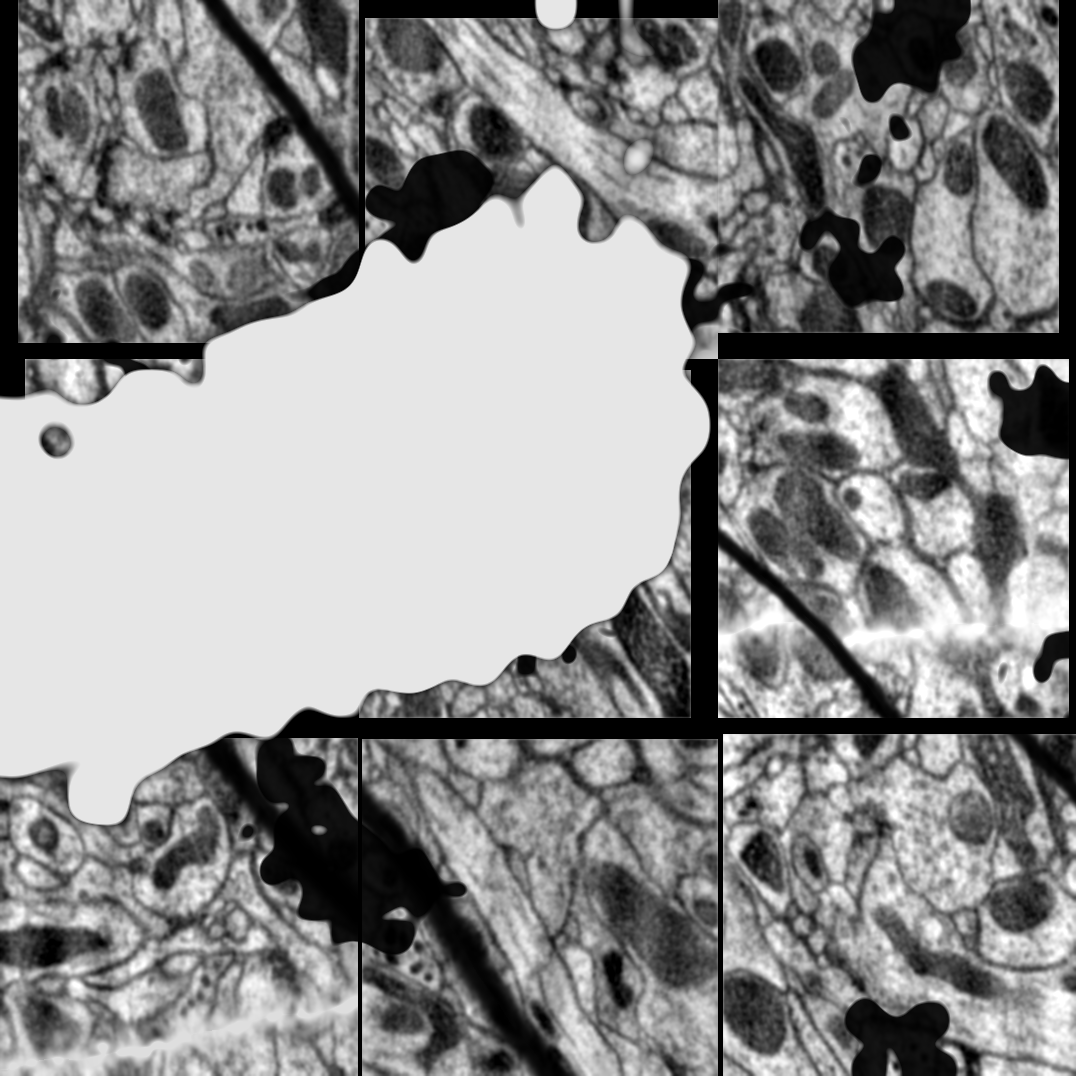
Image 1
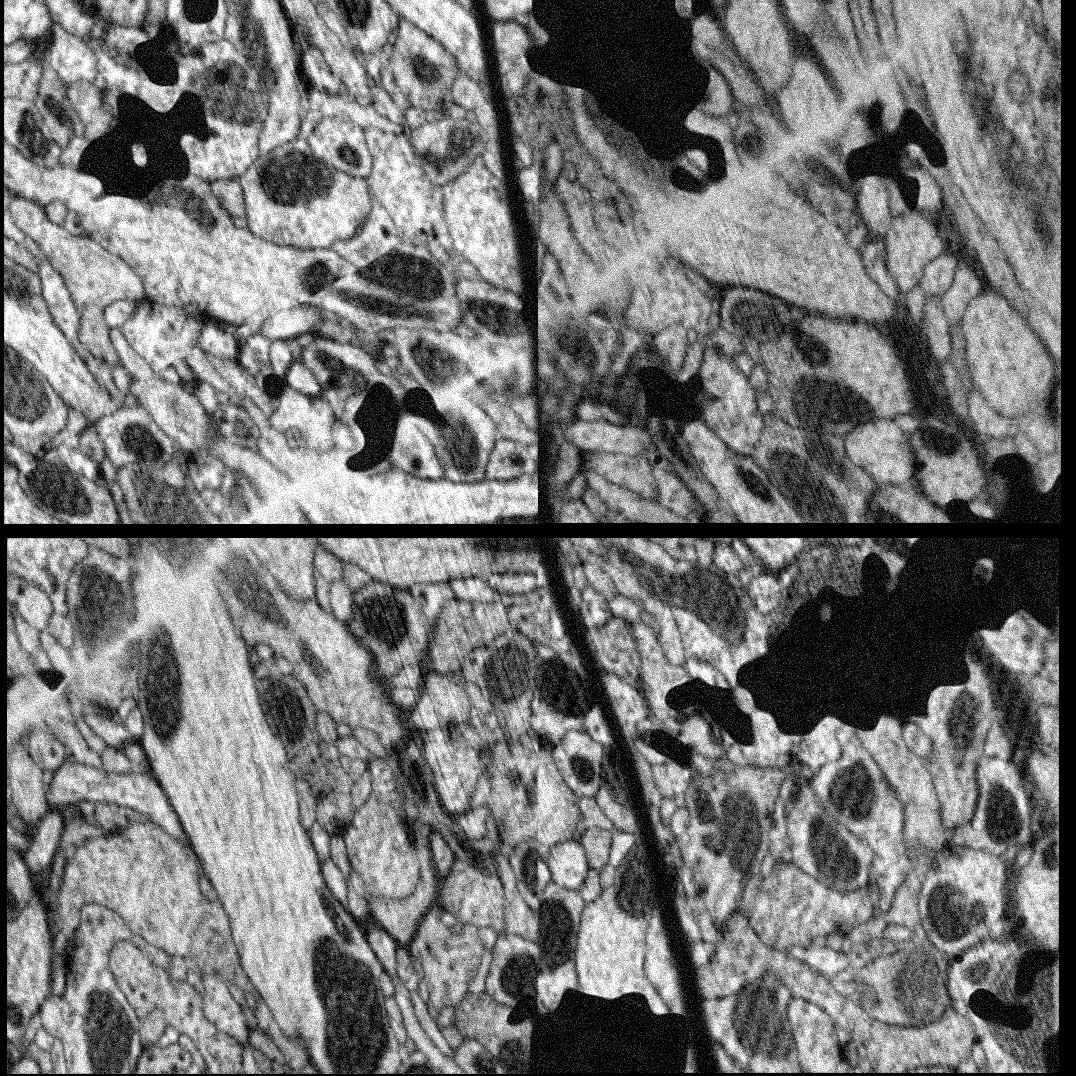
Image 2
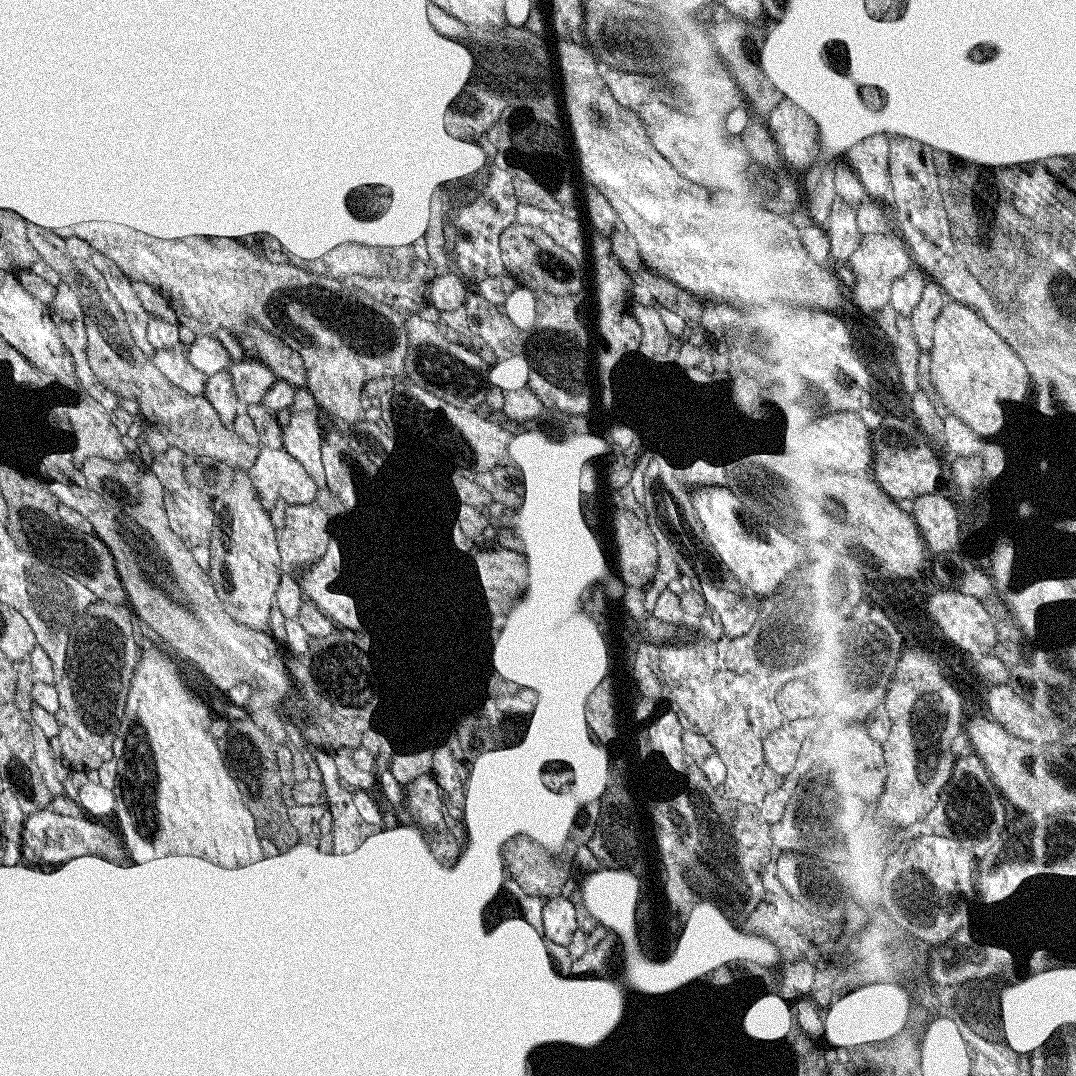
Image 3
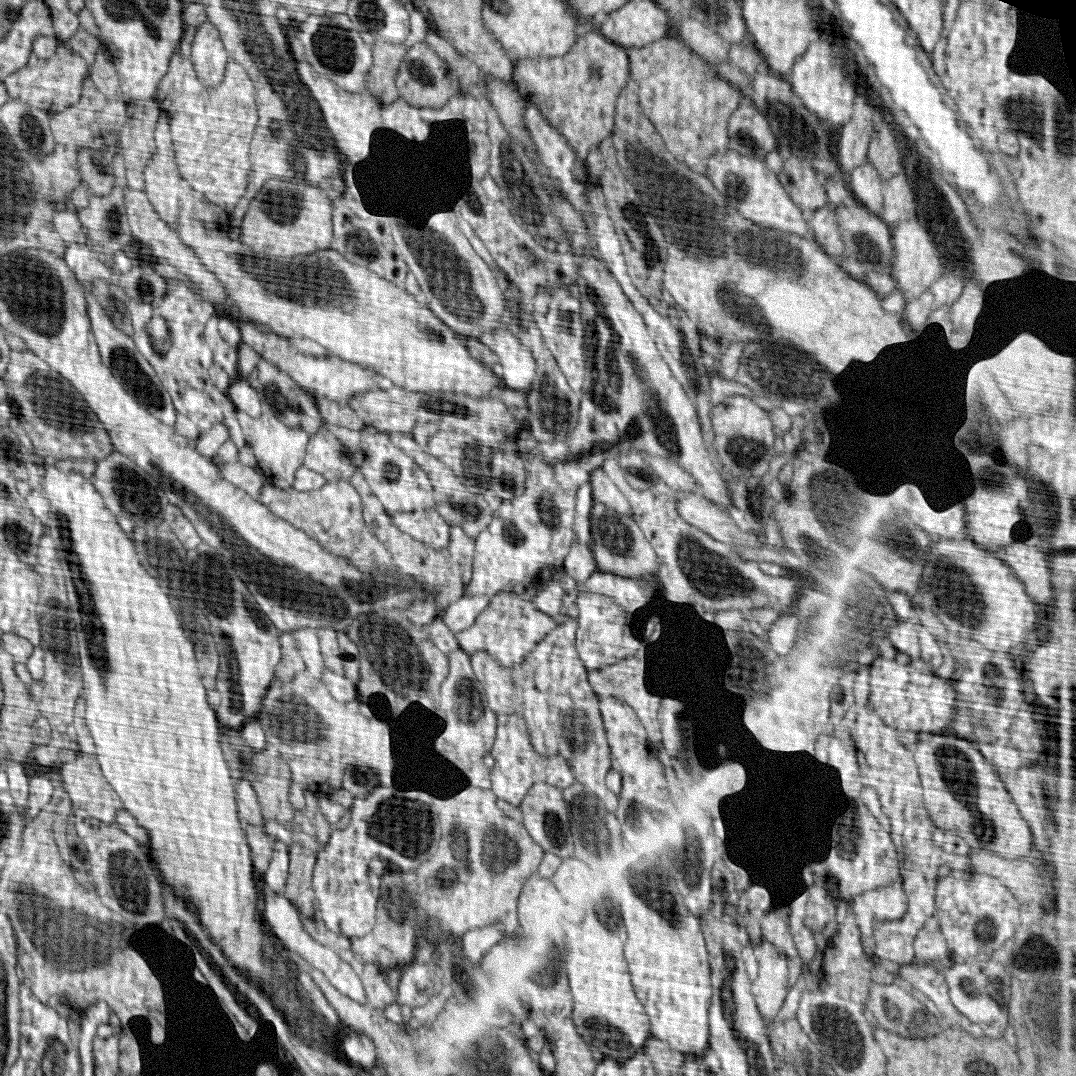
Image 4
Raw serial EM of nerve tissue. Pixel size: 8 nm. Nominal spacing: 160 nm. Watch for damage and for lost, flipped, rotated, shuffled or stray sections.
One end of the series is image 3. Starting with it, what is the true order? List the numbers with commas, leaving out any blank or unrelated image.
3, 2, 1, 4

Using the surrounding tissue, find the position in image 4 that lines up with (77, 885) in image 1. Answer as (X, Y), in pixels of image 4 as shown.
(424, 528)

